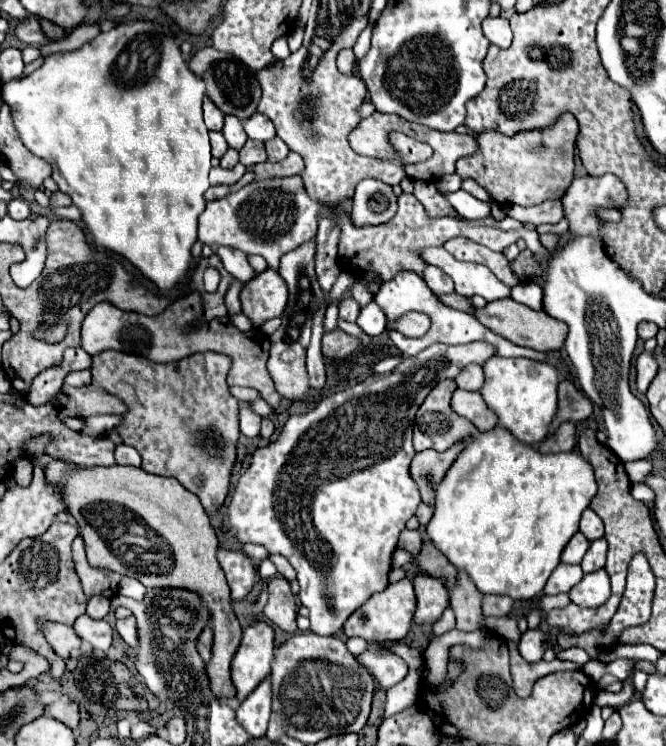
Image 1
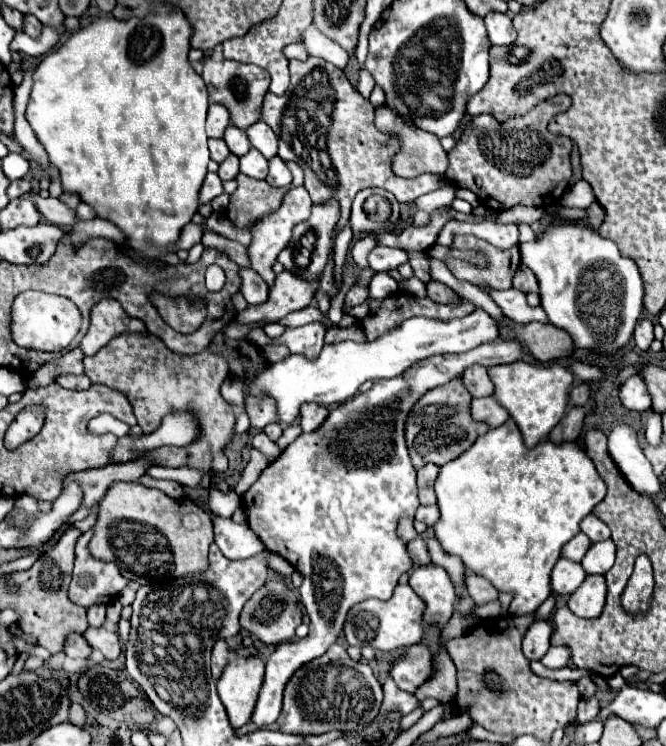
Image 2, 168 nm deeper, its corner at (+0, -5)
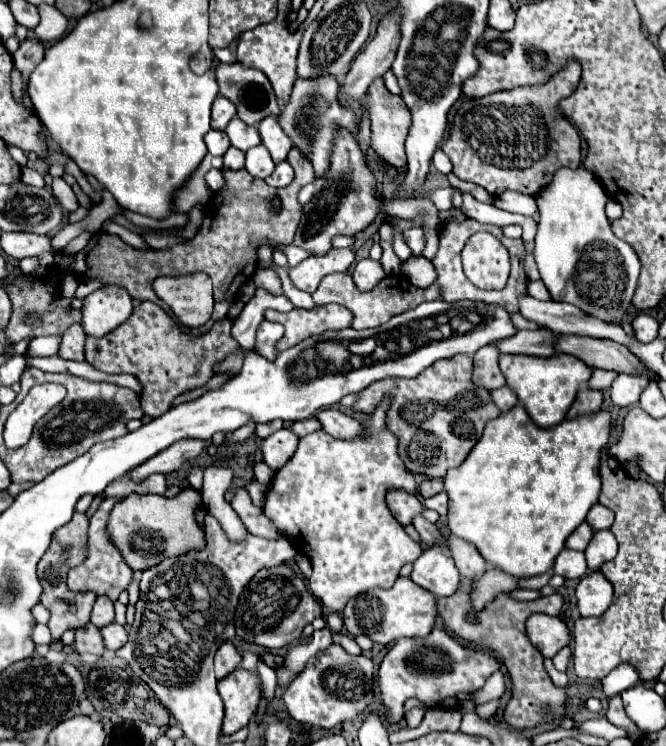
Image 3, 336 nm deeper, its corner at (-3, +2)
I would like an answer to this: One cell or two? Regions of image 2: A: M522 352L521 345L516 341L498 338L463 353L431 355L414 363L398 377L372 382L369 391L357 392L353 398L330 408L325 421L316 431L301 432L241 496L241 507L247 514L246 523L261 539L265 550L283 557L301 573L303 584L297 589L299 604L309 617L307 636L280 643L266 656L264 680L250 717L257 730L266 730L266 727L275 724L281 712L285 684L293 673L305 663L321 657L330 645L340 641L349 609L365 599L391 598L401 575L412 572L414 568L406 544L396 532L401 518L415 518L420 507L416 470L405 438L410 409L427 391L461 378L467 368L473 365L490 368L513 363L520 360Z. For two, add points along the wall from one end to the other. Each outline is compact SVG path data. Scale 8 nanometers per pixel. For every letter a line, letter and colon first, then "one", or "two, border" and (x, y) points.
A: one

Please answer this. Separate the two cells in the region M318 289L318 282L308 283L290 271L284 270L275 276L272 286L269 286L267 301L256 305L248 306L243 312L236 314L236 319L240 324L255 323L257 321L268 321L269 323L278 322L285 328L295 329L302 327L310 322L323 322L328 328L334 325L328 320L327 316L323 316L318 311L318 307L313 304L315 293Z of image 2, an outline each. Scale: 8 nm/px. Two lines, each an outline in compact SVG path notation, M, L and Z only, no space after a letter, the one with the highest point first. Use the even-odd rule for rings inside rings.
M284 270L275 276L272 286L269 286L267 301L248 306L243 312L236 314L240 324L268 321L281 321L284 317L313 304L318 282L308 283L290 271Z
M311 304L307 307L303 307L303 309L300 309L299 311L289 313L289 315L281 319L281 321L278 321L278 323L281 323L285 328L292 330L296 327L307 325L310 322L323 322L328 328L333 327L334 325L331 324L327 316L323 316L318 310L319 309L315 304Z

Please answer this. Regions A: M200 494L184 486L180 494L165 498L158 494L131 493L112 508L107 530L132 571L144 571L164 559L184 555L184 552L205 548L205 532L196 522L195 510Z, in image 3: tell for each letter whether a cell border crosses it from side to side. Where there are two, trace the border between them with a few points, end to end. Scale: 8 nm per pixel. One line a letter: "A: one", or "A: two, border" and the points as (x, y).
A: one

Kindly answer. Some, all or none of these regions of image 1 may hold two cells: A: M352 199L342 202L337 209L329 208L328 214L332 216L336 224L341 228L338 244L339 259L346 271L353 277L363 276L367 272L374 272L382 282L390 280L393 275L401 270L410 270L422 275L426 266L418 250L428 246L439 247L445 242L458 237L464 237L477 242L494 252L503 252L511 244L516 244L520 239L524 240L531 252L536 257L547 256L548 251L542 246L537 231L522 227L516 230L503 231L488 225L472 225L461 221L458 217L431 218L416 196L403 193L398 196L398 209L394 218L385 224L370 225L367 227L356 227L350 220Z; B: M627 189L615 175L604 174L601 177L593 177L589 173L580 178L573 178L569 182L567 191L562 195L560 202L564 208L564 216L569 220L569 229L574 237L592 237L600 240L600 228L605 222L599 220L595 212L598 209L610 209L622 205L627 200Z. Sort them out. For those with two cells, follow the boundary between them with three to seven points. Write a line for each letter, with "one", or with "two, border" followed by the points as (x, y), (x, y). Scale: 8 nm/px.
A: one
B: one

